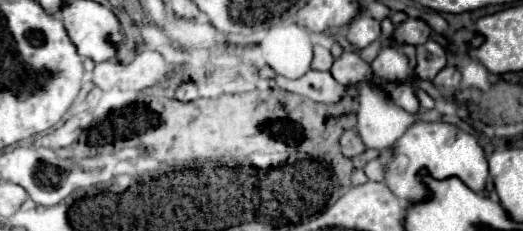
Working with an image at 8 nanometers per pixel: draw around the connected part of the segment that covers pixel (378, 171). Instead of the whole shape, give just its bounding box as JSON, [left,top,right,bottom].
[364,158,384,182]

